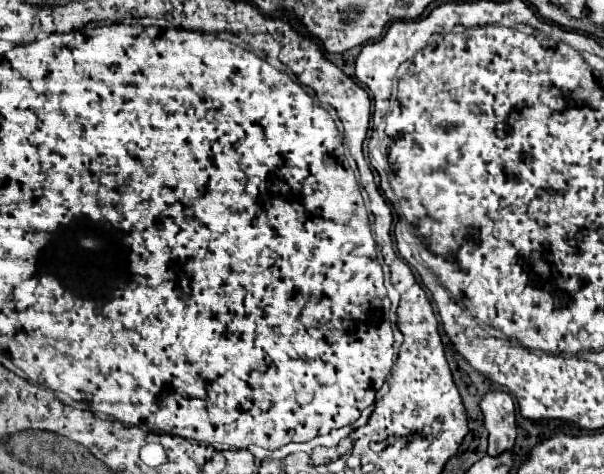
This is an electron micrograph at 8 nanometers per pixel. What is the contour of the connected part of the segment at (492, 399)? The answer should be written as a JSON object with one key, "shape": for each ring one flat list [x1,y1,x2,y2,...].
{"shape":[[488,392,480,402,484,424,490,432,488,454,500,456,514,448,516,442,516,412,514,402,504,392]]}

